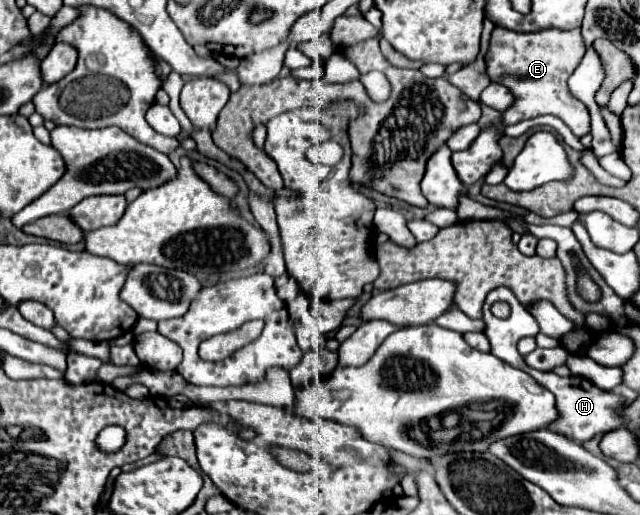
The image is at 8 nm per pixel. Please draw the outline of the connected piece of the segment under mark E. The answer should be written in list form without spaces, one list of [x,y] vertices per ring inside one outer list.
[[[494,27],[490,47],[486,53],[486,73],[492,81],[506,85],[514,93],[514,105],[502,113],[504,125],[538,115],[554,115],[562,119],[570,131],[580,139],[590,133],[590,115],[582,101],[578,101],[566,81],[580,65],[586,53],[580,29],[544,29],[542,33],[514,33],[504,27]]]

